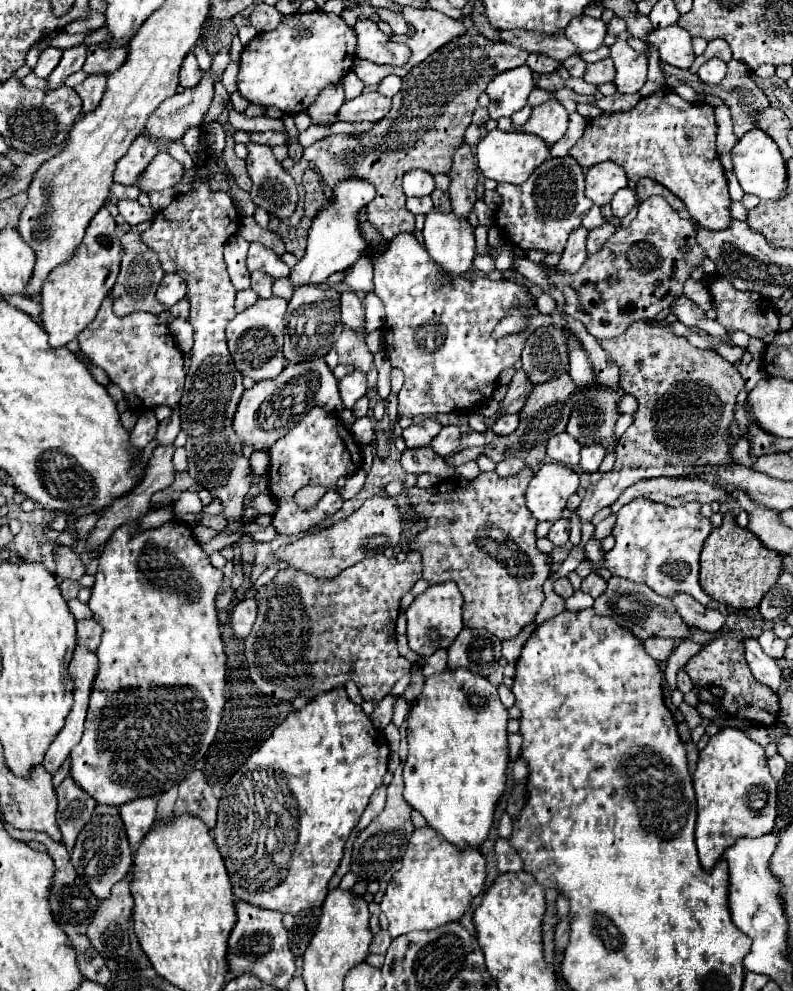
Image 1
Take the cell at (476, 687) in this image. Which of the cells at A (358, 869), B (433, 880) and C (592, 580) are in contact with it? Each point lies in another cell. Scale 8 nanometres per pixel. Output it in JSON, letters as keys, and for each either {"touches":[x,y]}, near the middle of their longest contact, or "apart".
{"A":{"touches":[404,788]},"B":{"touches":[450,841]},"C":"apart"}

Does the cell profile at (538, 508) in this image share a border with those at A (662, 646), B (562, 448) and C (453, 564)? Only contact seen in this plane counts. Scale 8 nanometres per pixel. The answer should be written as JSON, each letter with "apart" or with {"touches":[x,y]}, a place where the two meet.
{"A":"apart","B":{"touches":[559,463]},"C":{"touches":[525,500]}}

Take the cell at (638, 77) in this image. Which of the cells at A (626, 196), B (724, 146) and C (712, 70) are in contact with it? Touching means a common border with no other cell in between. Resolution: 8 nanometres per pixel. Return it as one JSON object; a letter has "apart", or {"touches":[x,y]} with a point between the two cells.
{"A":"apart","B":"apart","C":"apart"}

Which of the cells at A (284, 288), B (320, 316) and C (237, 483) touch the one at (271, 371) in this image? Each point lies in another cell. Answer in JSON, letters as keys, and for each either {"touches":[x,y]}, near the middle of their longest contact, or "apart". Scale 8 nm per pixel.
{"A":{"touches":[280,297]},"B":{"touches":[284,334]},"C":{"touches":[228,348]}}

